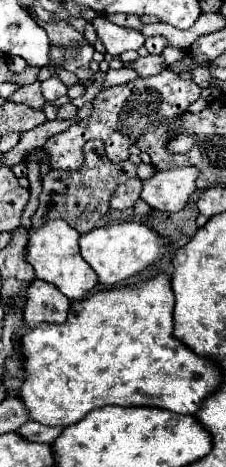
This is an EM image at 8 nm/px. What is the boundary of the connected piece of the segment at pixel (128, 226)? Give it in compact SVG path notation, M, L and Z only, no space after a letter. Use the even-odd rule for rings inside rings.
M124 221L108 227L92 229L90 233L80 237L80 253L84 261L96 271L98 281L104 285L116 285L128 277L138 275L146 267L158 263L162 257L174 253L190 241L191 237L180 237L178 241L166 241L162 235L158 235L150 225L140 221Z

